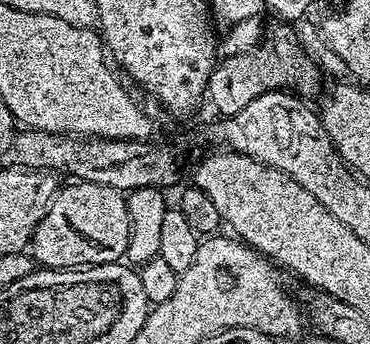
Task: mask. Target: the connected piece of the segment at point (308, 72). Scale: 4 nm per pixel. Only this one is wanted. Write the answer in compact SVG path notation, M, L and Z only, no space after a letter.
M282 23L274 27L276 28L271 31L269 39L267 36L263 44L264 56L258 55L259 53L245 54L242 59L244 63L232 63L232 79L213 77L208 81L206 97L209 103L211 101L214 105L219 116L229 117L237 114L242 111L243 106L260 94L288 90L300 97L311 97L310 95L321 90L324 75L297 42L295 30Z

